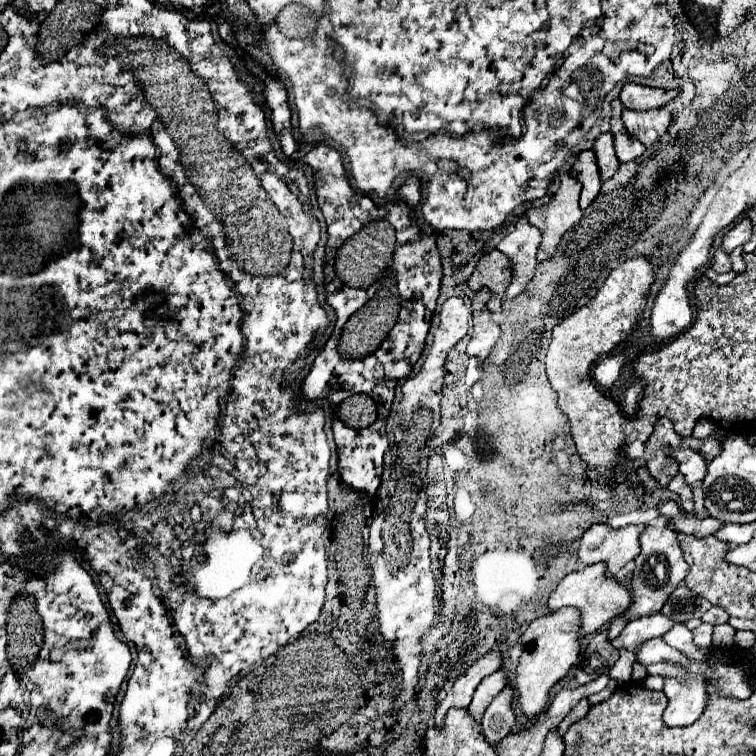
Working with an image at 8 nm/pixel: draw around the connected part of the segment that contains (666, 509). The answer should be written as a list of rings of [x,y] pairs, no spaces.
[[[674,501],[664,503],[660,509],[660,515],[664,515],[670,523],[672,529],[684,535],[694,535],[694,537],[708,537],[716,533],[716,529],[722,527],[722,521],[706,515],[706,517],[696,517],[692,513],[682,513]]]

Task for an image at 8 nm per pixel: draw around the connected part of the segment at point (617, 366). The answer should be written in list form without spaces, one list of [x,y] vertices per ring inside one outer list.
[[[618,351],[610,357],[602,357],[592,369],[596,385],[600,385],[604,389],[610,389],[614,385],[614,381],[618,379],[622,365],[624,365],[624,353],[622,351]]]

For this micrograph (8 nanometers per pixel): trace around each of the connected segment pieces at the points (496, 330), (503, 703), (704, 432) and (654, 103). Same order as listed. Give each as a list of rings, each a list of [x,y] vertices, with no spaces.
[[[480,289],[472,301],[472,337],[466,347],[466,353],[478,359],[486,359],[492,345],[500,337],[500,327],[490,319],[490,311],[486,309],[486,303],[490,299],[490,289]]]
[[[504,687],[496,695],[496,699],[488,705],[482,719],[482,731],[484,731],[486,741],[494,747],[512,731],[514,725],[516,721],[514,721],[514,711],[512,711],[512,689]]]
[[[700,419],[700,421],[696,423],[692,435],[696,435],[696,437],[710,437],[710,435],[714,433],[714,429],[716,429],[716,425],[714,425],[710,419]]]
[[[626,83],[622,87],[620,101],[624,107],[634,111],[648,111],[648,109],[664,107],[668,103],[664,89],[652,89],[652,87],[644,87],[636,83]]]

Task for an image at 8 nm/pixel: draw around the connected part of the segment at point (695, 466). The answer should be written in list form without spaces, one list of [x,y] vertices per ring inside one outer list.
[[[678,447],[678,449],[668,449],[668,455],[678,463],[678,469],[688,485],[702,481],[706,477],[706,459],[700,453]]]

